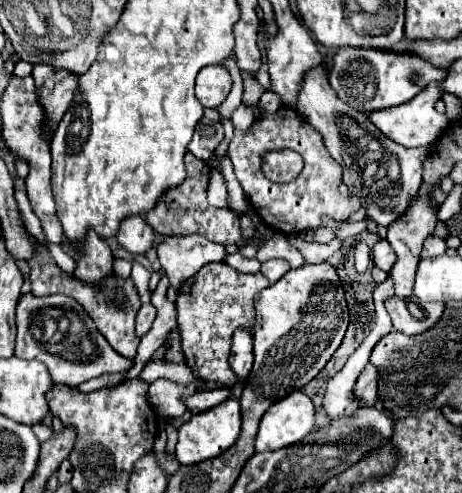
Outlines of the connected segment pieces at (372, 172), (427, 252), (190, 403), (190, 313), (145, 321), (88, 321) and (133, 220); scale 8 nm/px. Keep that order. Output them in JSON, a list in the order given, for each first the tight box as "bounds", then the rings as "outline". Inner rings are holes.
[{"bounds":[296,66,428,226],"outline":[[[324,66],[312,68],[302,84],[302,92],[298,96],[296,110],[304,116],[306,122],[314,130],[322,134],[324,146],[330,156],[342,166],[342,182],[350,188],[354,196],[362,198],[362,208],[366,216],[378,226],[390,226],[408,210],[412,198],[420,192],[422,186],[422,166],[424,158],[428,158],[426,148],[404,148],[384,136],[366,114],[356,112],[348,104],[344,104],[332,86],[328,84],[328,74]]]},{"bounds":[422,236,446,260],"outline":[[[430,236],[426,242],[424,242],[424,250],[422,250],[422,260],[424,258],[436,258],[436,256],[440,256],[440,254],[444,254],[446,252],[446,244],[444,244],[444,240],[442,238],[434,238],[434,236]]]},{"bounds":[184,390,232,414],"outline":[[[210,390],[210,392],[196,392],[192,396],[186,396],[184,398],[184,404],[186,408],[192,412],[192,414],[198,414],[198,412],[204,412],[220,402],[224,402],[226,398],[230,398],[232,392],[230,390]]]},{"bounds":[176,262,268,386],"outline":[[[218,262],[206,264],[190,280],[186,280],[176,298],[178,328],[182,336],[182,348],[190,370],[208,382],[220,382],[230,386],[236,376],[228,366],[232,348],[232,334],[238,328],[254,326],[254,296],[268,286],[268,278],[262,272],[244,274],[232,266]]]},{"bounds":[136,304,156,338],"outline":[[[142,304],[138,318],[136,318],[136,336],[138,338],[142,338],[152,328],[154,318],[156,318],[156,308],[152,304]]]},{"bounds":[14,292,134,386],"outline":[[[30,292],[20,298],[20,306],[16,308],[16,326],[18,326],[18,338],[16,338],[16,352],[14,356],[24,358],[24,360],[40,360],[42,364],[48,366],[52,380],[58,384],[66,386],[78,386],[80,382],[98,378],[102,374],[124,374],[134,366],[132,358],[120,356],[108,342],[106,338],[96,330],[96,324],[92,318],[86,314],[86,310],[74,302],[68,296],[54,294],[54,296],[44,296],[36,298]]]},{"bounds":[116,216,154,254],"outline":[[[128,216],[124,222],[120,222],[120,230],[116,234],[120,246],[124,246],[132,254],[144,254],[152,248],[154,242],[154,230],[140,218],[140,216]]]}]

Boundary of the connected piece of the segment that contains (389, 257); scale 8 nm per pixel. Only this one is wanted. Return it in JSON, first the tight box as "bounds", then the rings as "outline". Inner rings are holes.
{"bounds":[372,240,396,272],"outline":[[[380,240],[372,248],[372,260],[374,260],[376,268],[380,268],[384,272],[390,272],[390,268],[396,262],[396,254],[394,254],[394,250],[390,248],[390,244],[386,240]]]}

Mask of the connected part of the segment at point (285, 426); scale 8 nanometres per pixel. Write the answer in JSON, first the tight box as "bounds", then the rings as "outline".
{"bounds":[256,392,316,452],"outline":[[[292,392],[276,402],[260,420],[256,452],[280,450],[300,442],[316,428],[314,402],[304,392]]]}

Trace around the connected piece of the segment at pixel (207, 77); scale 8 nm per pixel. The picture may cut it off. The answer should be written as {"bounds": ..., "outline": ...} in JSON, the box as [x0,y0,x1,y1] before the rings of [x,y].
{"bounds":[196,64,232,108],"outline":[[[212,64],[198,72],[196,98],[204,108],[218,108],[232,88],[230,72],[224,64]]]}

